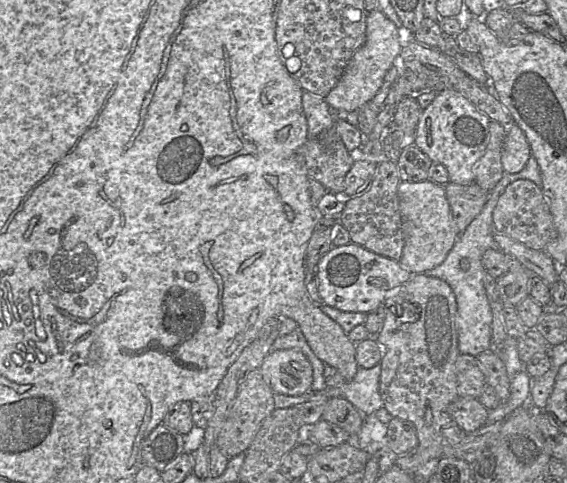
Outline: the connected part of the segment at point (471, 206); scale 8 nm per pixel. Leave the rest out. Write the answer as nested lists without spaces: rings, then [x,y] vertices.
[[[448,182],[444,185],[452,219],[458,235],[480,214],[488,200],[487,191],[476,183],[460,185]]]

